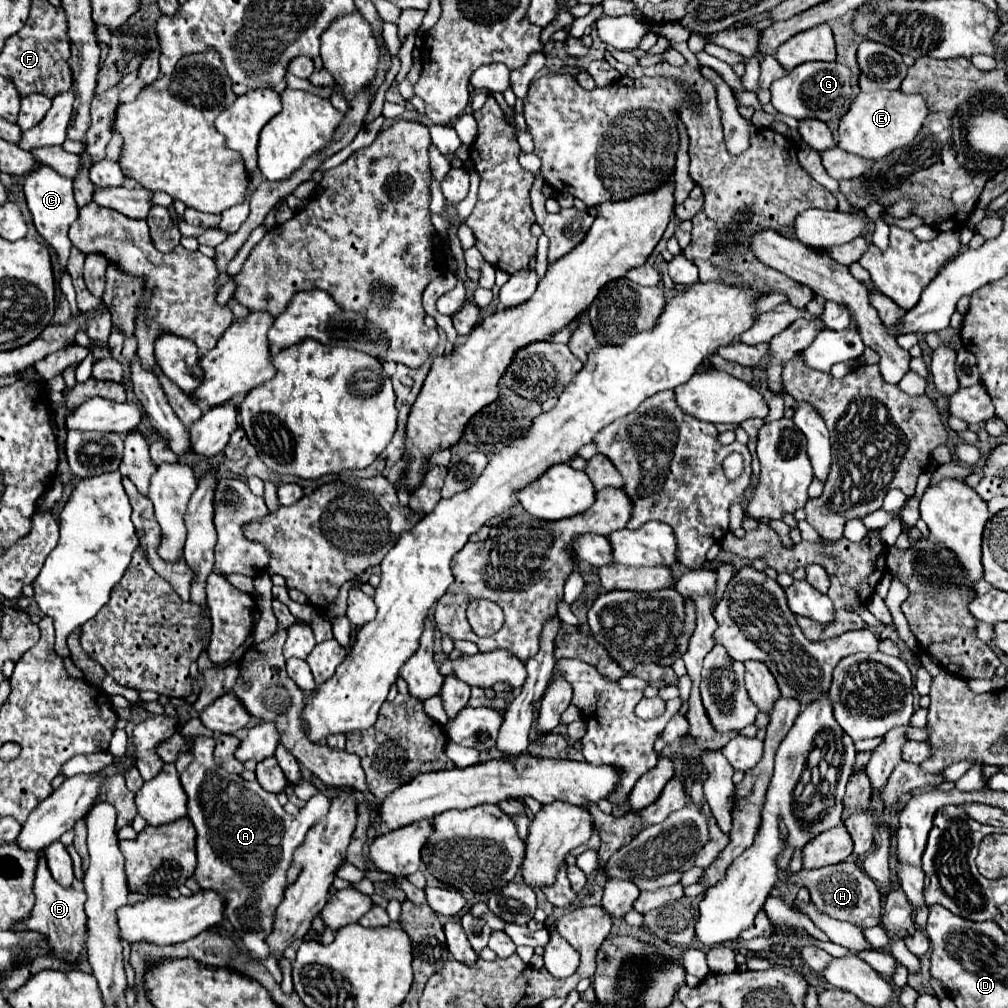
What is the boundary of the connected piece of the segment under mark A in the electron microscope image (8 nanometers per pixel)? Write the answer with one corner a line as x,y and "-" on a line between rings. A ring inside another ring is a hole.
196,737
194,739
194,761
180,773
182,787
188,795
188,817
192,825
196,827
196,849
198,849
198,867
196,867
196,879
202,889
216,891
224,899
224,913
230,919
236,933
242,937
244,945
250,949
250,953
264,961
270,955
270,947
266,943
266,937
270,935
274,927
274,913
278,909
280,897
284,895
288,887
288,869
294,859
294,851
298,845
306,839
310,827
318,823
318,819
326,817
326,811
330,809
330,799
321,792
313,796
298,815
288,815
282,805
278,803
274,793
264,791
256,781
244,781
238,773
228,773
224,767
218,767
212,757
216,741
212,737

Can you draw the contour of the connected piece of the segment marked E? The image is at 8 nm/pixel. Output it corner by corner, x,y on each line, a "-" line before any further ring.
900,89
860,93
854,99
850,111
840,119
838,147
866,159
882,159
894,149
914,141
928,113
930,109
926,107
926,99
922,99
922,95
906,95

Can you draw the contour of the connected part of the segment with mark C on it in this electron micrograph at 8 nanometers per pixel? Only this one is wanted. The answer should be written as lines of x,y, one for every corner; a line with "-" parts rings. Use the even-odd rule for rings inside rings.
38,167
36,171
28,173
26,179
24,179
24,195
26,195
26,203
28,203
28,209
30,209
32,219
34,219
36,231
40,233
40,237
58,255
58,263
60,263
63,271
60,289
66,295
66,299
68,299
71,314
77,315
79,310
76,302
76,292
71,276
66,271
66,265
68,265
68,259
70,259
70,251
72,251
72,243
68,239
68,229
70,229
70,223
74,223
78,219
78,207
76,207
76,201
74,201
74,195
72,195
72,181
62,177
62,175
58,175
50,167

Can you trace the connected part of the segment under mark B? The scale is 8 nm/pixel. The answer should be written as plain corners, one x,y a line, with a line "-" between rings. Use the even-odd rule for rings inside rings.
40,855
38,869
36,869
36,879
34,879
34,895
36,895
36,903
34,903
30,919
26,919
24,923
18,923
14,927
14,931
34,929
34,931
46,933
48,939
50,939
52,949
56,951
56,955
62,953
62,955
78,957
78,953
84,949
84,941
86,941
86,913
84,913
86,893
76,891
76,889
60,887
54,881
54,877
50,875
50,869
46,867
46,857

